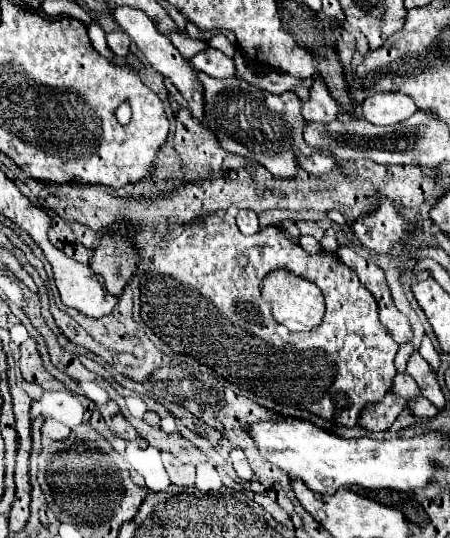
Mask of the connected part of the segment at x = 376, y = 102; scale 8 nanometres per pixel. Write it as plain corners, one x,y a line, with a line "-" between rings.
379,92
361,104
361,116
375,126
391,126
415,114
415,102
395,92

